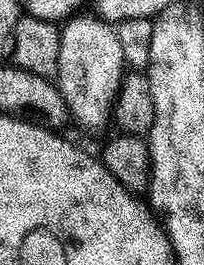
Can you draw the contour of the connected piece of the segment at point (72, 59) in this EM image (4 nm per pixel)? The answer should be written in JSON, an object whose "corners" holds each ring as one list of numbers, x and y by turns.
{"corners":[[82,16,71,17,61,27,56,85,66,102,69,117,90,130,98,130,105,122,111,121,114,102,118,99,118,90,128,67,113,25,97,16,78,17]]}

